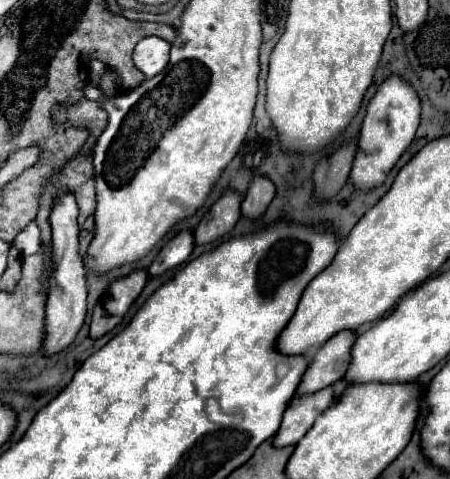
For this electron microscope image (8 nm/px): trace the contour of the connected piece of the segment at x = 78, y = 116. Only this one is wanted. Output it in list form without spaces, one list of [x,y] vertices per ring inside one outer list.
[[[82,99],[76,105],[68,105],[68,107],[58,107],[56,119],[60,121],[72,121],[72,123],[80,123],[90,131],[90,137],[86,141],[86,145],[82,147],[82,153],[90,151],[98,139],[98,135],[104,131],[106,127],[106,111],[102,109],[102,105],[98,101],[88,101]]]

